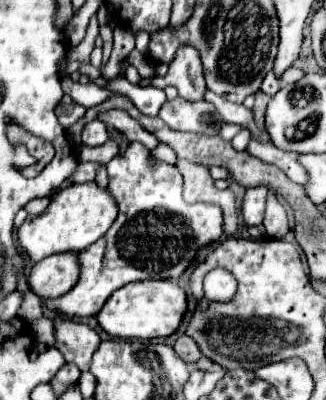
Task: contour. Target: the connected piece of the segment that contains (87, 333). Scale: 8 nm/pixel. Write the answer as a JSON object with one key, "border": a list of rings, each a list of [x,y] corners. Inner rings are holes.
{"border":[[[56,318],[56,348],[64,354],[66,362],[74,362],[82,372],[90,370],[92,354],[98,350],[100,336],[86,324]]]}

